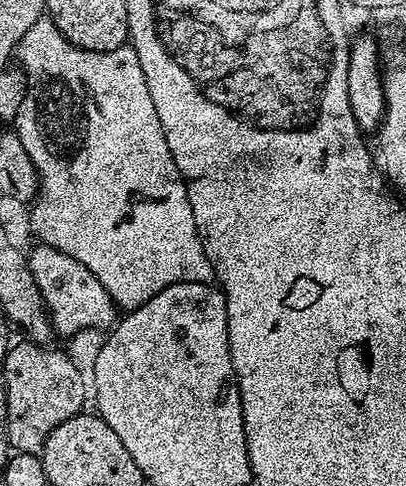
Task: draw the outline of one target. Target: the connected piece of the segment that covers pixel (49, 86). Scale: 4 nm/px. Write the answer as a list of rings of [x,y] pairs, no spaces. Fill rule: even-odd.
[[[43,17],[18,42],[16,63],[26,75],[26,96],[18,113],[16,130],[28,157],[32,159],[40,188],[40,197],[35,198],[29,208],[30,227],[38,238],[35,240],[60,253],[68,253],[68,257],[76,257],[76,261],[93,273],[96,281],[104,285],[115,304],[122,309],[133,309],[152,301],[152,297],[156,297],[160,289],[168,289],[170,283],[210,283],[210,263],[202,253],[202,239],[198,236],[196,221],[192,217],[192,205],[188,205],[186,183],[180,169],[176,169],[176,161],[172,161],[172,149],[168,149],[168,141],[164,141],[164,129],[160,125],[160,117],[156,117],[156,105],[152,105],[152,93],[148,93],[148,81],[144,81],[144,69],[140,69],[140,57],[134,52],[133,46],[123,45],[111,51],[80,49],[62,36],[50,18]]]

